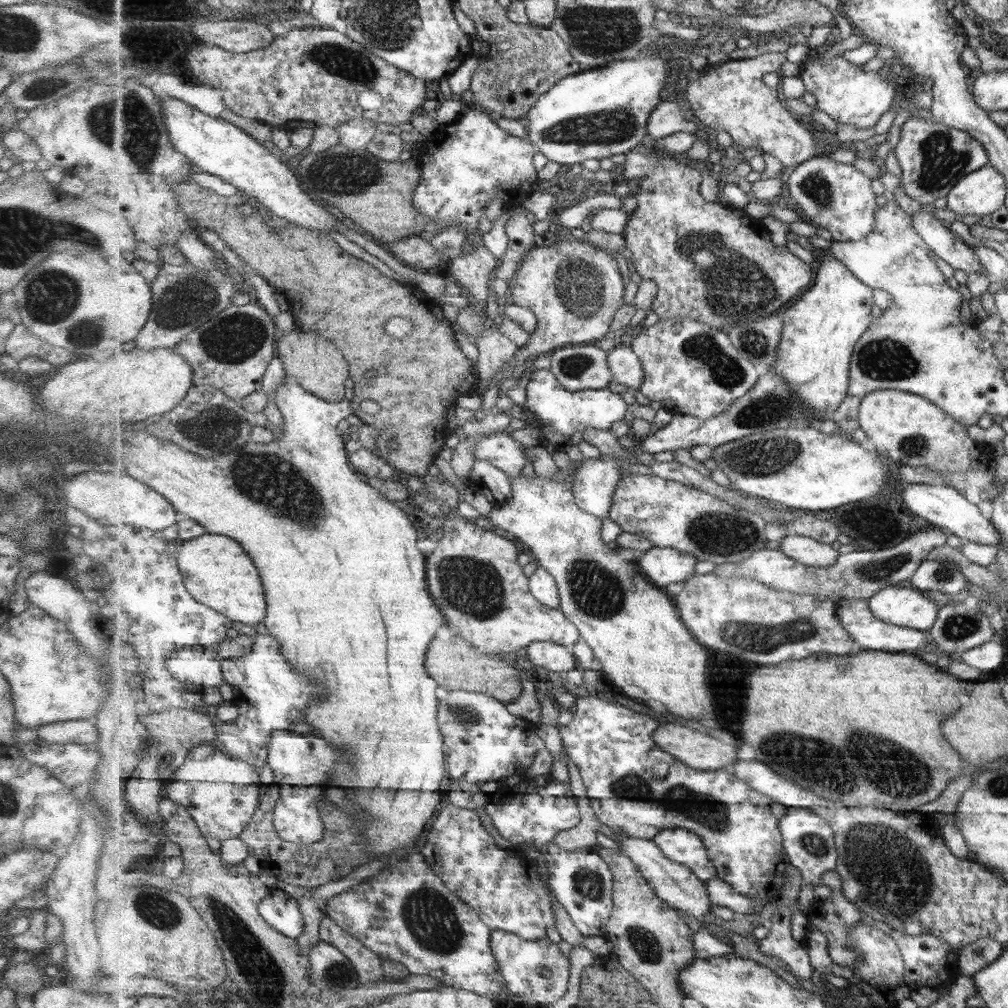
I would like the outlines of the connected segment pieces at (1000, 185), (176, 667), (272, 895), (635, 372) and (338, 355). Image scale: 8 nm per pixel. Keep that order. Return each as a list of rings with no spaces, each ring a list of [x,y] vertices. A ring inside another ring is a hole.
[[[992,166],[967,175],[947,196],[948,207],[955,214],[981,216],[985,220],[1006,204],[1006,178]]]
[[[185,647],[176,650],[166,663],[175,678],[199,692],[225,682],[222,660],[215,647]]]
[[[276,887],[259,903],[262,917],[288,938],[299,938],[305,932],[305,918],[299,908],[299,902],[283,890]]]
[[[616,344],[609,351],[609,369],[613,372],[614,381],[632,390],[640,390],[645,380],[645,368],[641,358],[630,346]]]
[[[295,327],[293,331],[281,335],[276,346],[277,357],[283,362],[287,375],[294,377],[305,390],[327,402],[345,400],[345,382],[350,378],[351,367],[335,342],[319,336],[319,333]]]

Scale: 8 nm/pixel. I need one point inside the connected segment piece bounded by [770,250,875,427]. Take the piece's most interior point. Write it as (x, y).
(822, 329)

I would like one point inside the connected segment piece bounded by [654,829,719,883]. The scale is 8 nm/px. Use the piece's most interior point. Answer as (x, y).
(681, 845)

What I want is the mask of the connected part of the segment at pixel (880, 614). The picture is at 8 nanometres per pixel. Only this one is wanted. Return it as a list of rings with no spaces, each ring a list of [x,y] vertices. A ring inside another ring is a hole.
[[[891,585],[868,601],[877,619],[913,630],[931,630],[941,606],[909,585]]]

